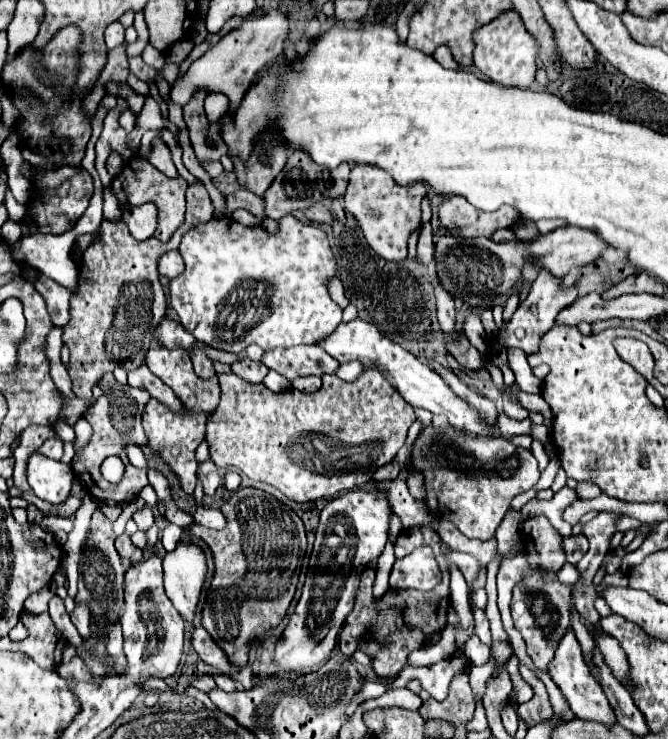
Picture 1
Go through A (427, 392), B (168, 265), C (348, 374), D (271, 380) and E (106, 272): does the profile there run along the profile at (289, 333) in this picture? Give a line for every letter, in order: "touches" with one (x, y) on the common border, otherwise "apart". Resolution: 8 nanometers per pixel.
A: touches (330, 333)
B: touches (183, 264)
C: apart
D: apart
E: touches (191, 228)

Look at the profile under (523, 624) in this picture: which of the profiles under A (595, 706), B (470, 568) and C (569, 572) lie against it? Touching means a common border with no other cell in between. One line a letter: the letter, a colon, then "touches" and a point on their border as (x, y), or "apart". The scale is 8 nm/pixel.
A: touches (556, 647)
B: apart
C: touches (553, 581)

